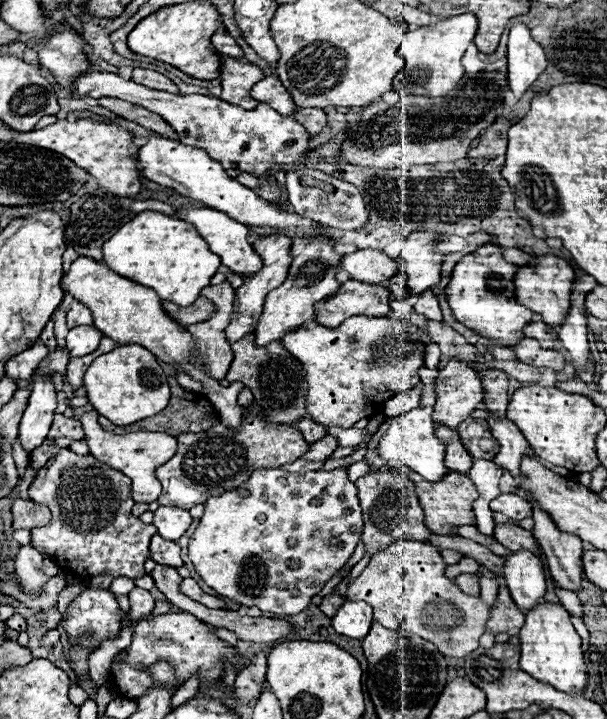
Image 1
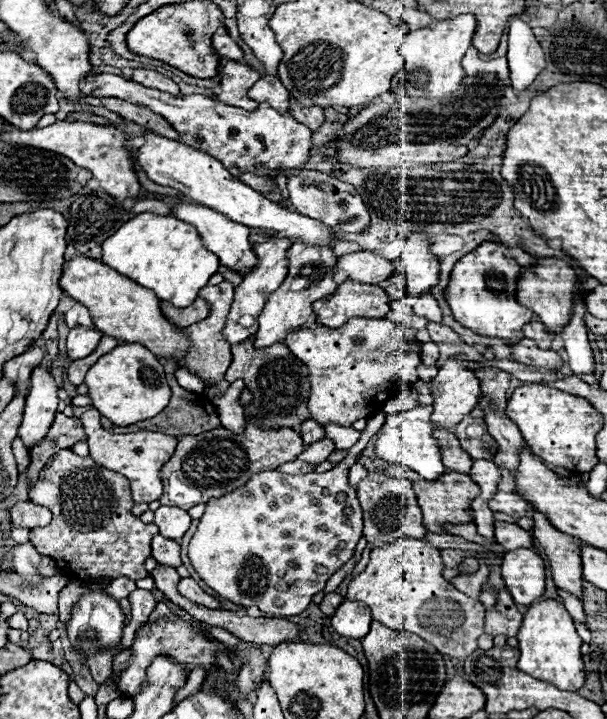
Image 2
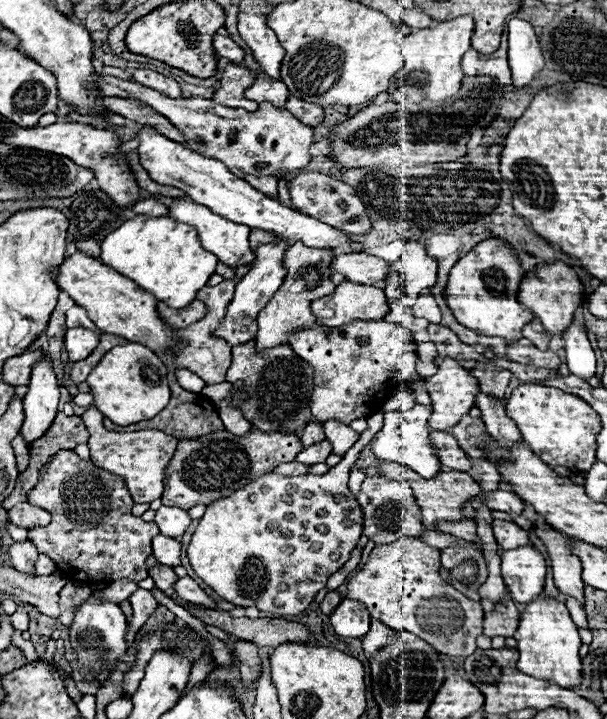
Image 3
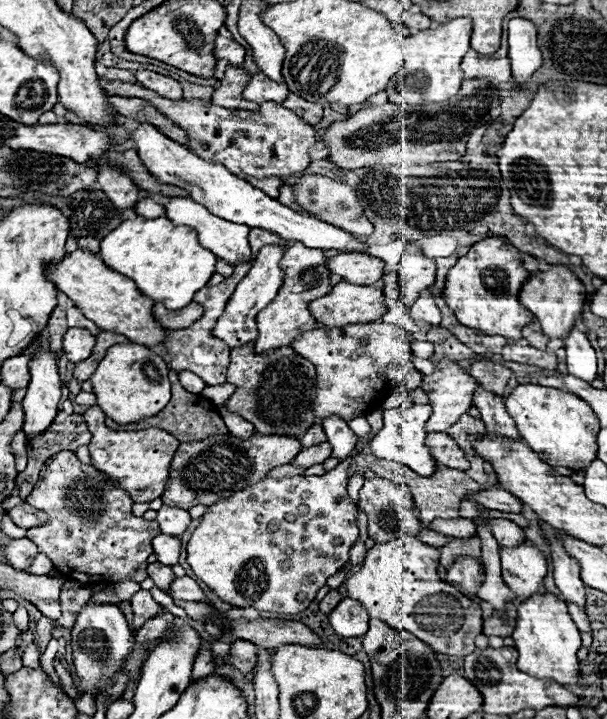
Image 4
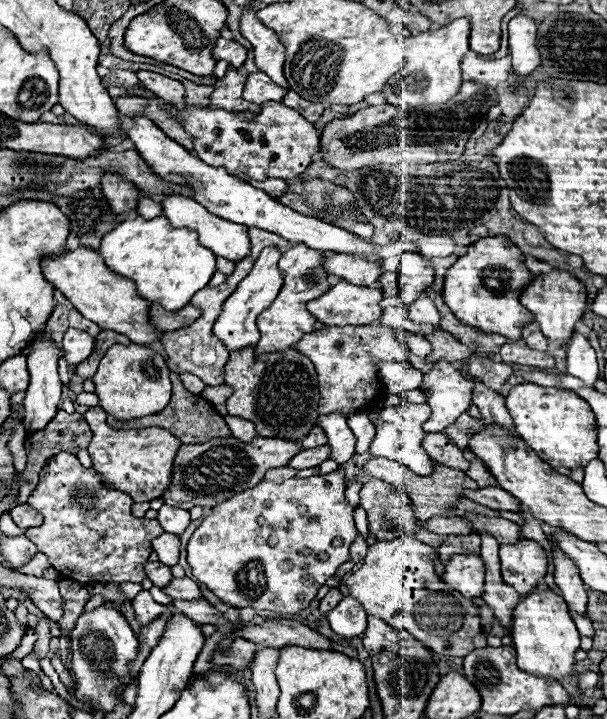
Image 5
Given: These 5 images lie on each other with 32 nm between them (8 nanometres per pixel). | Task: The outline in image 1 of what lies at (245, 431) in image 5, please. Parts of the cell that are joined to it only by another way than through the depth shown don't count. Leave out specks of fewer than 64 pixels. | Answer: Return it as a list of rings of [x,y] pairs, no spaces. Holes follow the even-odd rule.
[[[84,256],[76,258],[70,264],[70,270],[64,272],[62,288],[68,294],[72,294],[78,302],[82,302],[84,306],[90,308],[94,326],[98,330],[102,330],[104,336],[112,336],[112,340],[116,340],[118,344],[140,344],[140,346],[148,348],[158,360],[164,360],[164,362],[176,366],[176,370],[190,374],[194,380],[200,380],[202,394],[208,396],[208,400],[212,400],[212,404],[216,406],[216,410],[220,414],[220,422],[228,428],[238,428],[242,424],[244,408],[238,406],[238,402],[236,402],[242,388],[236,388],[236,386],[222,388],[218,382],[210,380],[210,376],[206,376],[204,370],[190,364],[194,340],[192,340],[192,336],[188,336],[186,328],[178,326],[174,320],[170,320],[166,316],[166,312],[160,308],[160,298],[156,296],[156,292],[152,292],[150,288],[144,288],[124,276],[118,276],[106,264],[100,264],[92,258],[84,258]]]

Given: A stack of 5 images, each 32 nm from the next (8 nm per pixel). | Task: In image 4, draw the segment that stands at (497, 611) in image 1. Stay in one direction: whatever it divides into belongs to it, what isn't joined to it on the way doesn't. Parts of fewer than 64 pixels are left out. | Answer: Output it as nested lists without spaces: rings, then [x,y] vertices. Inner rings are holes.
[[[508,606],[508,612],[506,612],[506,622],[500,618],[500,616],[492,616],[490,620],[484,622],[484,634],[486,636],[512,636],[514,632],[514,624],[516,624],[516,606]]]

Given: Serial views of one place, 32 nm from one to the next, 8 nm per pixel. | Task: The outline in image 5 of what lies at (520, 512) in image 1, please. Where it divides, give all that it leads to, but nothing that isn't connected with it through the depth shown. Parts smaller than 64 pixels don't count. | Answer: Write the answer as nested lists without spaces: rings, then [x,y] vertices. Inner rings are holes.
[[[486,486],[486,488],[478,488],[478,490],[462,490],[464,498],[470,498],[482,506],[488,506],[492,510],[510,510],[510,512],[518,512],[520,504],[514,500],[514,496],[508,496],[508,492],[504,492],[498,486]]]

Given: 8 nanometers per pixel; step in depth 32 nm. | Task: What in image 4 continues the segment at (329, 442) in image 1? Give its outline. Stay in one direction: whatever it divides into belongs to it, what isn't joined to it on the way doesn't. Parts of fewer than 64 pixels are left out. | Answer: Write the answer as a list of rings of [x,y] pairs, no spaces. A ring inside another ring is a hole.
[[[324,442],[324,444],[320,444],[320,446],[304,448],[304,450],[292,460],[292,464],[294,464],[294,466],[300,466],[300,468],[310,468],[310,466],[322,464],[326,458],[330,458],[330,452],[332,452],[332,448],[330,448],[328,442]]]

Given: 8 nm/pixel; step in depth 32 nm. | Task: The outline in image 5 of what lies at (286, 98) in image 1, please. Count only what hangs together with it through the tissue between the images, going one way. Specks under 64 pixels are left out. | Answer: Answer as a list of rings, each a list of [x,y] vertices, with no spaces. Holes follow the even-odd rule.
[[[254,72],[246,76],[244,84],[244,100],[254,104],[264,104],[268,100],[282,100],[284,92],[280,86],[272,84],[272,80],[264,72]]]

